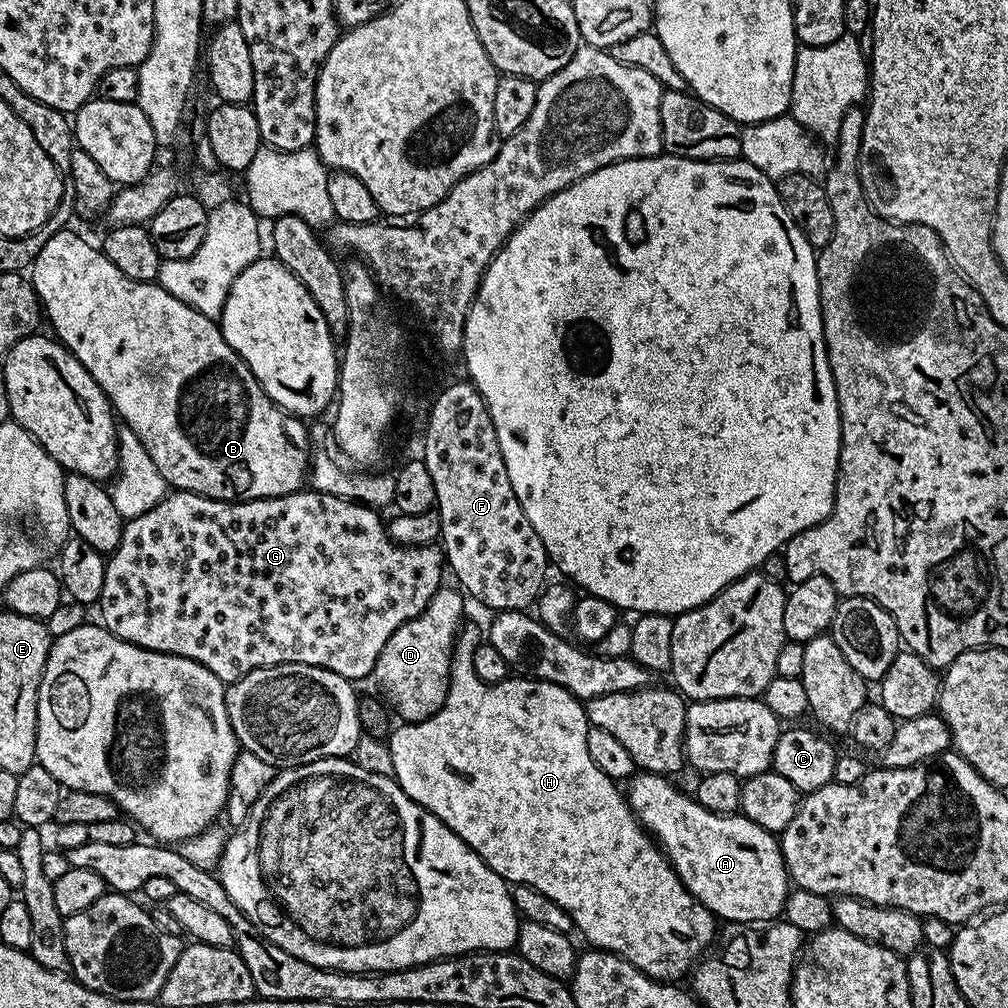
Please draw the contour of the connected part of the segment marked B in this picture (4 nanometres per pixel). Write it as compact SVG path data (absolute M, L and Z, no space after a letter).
M65 230L54 234L54 238L50 238L46 246L42 246L38 258L30 269L30 283L36 291L36 299L42 305L47 323L48 320L52 323L51 331L55 339L59 340L68 351L73 352L78 362L82 362L82 366L86 366L86 370L96 379L100 389L108 395L108 402L112 405L115 415L122 421L123 427L138 434L142 446L146 446L146 454L150 454L154 466L158 466L158 474L162 474L162 478L166 478L166 482L173 489L209 496L215 500L261 500L301 491L310 472L309 425L301 417L293 416L278 407L265 394L256 380L256 375L249 370L248 361L242 359L226 342L219 323L213 317L186 306L186 302L174 298L174 294L161 288L159 283L126 278L122 270L118 270L118 266L114 266L114 262L110 262L110 258L106 258L97 245L95 248L94 245L87 244L78 233L72 231Z

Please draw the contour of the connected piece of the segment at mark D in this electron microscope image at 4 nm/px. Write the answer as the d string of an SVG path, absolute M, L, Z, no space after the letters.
M440 587L434 598L430 598L426 610L422 610L418 618L398 626L398 630L390 634L390 642L386 642L382 654L378 654L378 662L374 666L371 679L376 680L380 687L379 695L383 703L393 713L396 711L401 716L401 721L415 722L430 718L446 702L452 641L465 619L465 597L455 587L452 588Z

